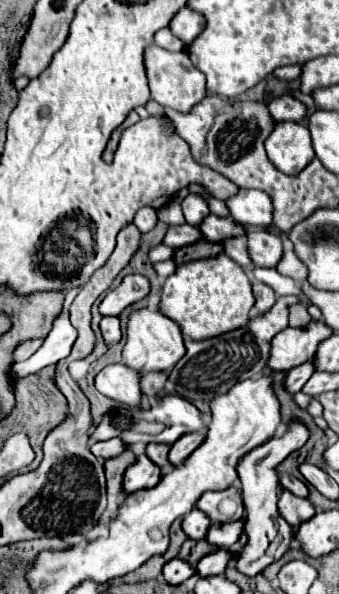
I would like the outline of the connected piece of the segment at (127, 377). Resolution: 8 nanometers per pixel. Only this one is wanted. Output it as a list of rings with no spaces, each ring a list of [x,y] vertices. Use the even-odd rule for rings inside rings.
[[[109,364],[95,376],[95,388],[109,396],[115,402],[127,404],[131,408],[141,404],[141,388],[139,388],[141,376],[133,370],[127,368],[125,364]]]

